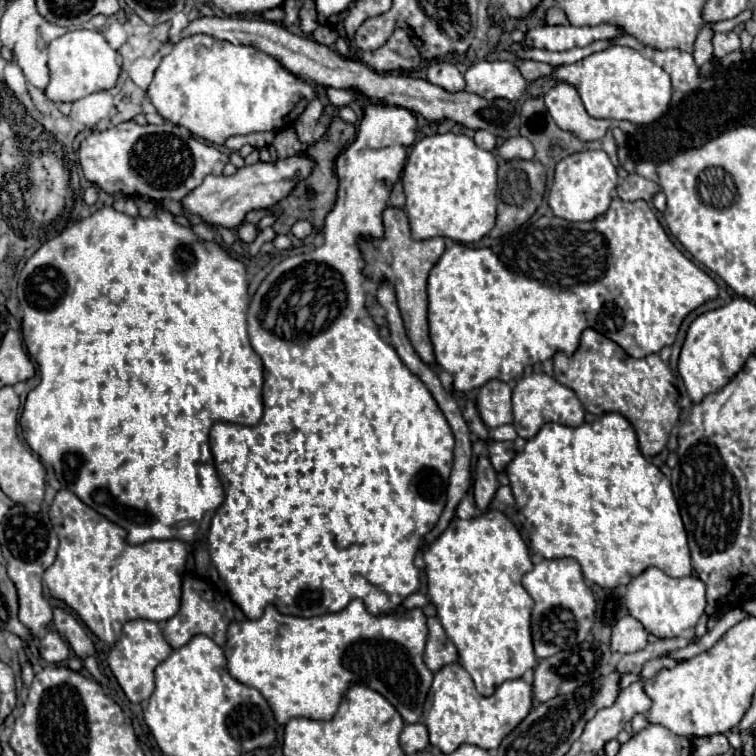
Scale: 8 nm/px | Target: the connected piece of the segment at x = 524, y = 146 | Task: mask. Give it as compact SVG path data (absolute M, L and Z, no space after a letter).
M513 136L507 138L499 148L497 154L501 156L501 160L509 162L509 160L531 160L535 156L535 150L531 148L531 142L523 136Z

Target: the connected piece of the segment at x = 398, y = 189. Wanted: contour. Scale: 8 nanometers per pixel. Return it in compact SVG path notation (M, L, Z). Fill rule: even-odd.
M397 182L397 184L393 186L389 204L395 206L395 208L403 208L403 206L405 206L405 194L403 194L403 186L401 186L401 182Z

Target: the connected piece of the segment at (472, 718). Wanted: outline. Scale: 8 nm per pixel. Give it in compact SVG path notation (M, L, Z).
M459 664L443 666L433 680L431 696L423 708L423 724L429 728L431 744L443 754L451 754L461 744L475 744L487 750L499 748L501 740L529 714L531 710L531 686L521 678L503 682L493 696L481 696L469 672Z

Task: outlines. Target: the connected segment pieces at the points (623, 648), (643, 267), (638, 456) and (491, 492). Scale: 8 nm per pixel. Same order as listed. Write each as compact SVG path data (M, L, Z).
M623 616L621 620L615 622L613 626L613 636L611 636L611 650L627 654L627 652L639 652L647 646L647 630L639 620L633 616Z
M613 198L609 210L605 214L597 216L591 222L569 222L569 220L545 214L539 220L527 222L521 228L517 228L515 232L503 236L503 240L499 244L489 246L489 248L469 248L465 244L451 244L441 254L441 258L435 262L435 266L431 268L429 278L427 278L429 338L431 338L431 344L433 344L433 354L435 354L437 366L453 376L453 388L459 390L459 392L469 392L473 388L483 386L485 382L489 382L493 378L497 378L501 382L515 380L515 378L523 376L523 370L527 366L549 360L549 358L553 358L555 352L565 352L567 356L571 356L577 350L581 332L585 328L595 328L599 334L611 338L629 356L645 358L649 354L659 352L663 346L671 346L675 342L675 336L677 336L677 330L681 326L683 318L693 308L699 308L703 302L715 300L717 294L719 294L719 286L713 282L713 278L707 272L703 272L699 266L695 266L689 258L685 258L683 252L669 240L667 232L663 230L663 226L659 224L657 216L653 214L653 210L649 208L649 204L645 200L623 202L621 198Z
M609 412L603 414L601 418L593 420L593 422L583 422L581 426L561 426L555 422L547 422L543 424L543 428L525 442L525 448L521 452L517 452L517 456L511 460L511 464L507 464L505 474L509 478L509 486L515 498L515 506L519 508L519 512L525 516L525 530L529 532L529 540L531 540L531 550L535 554L541 554L543 558L575 558L579 562L579 566L583 568L583 576L587 580L591 580L593 584L601 586L601 588L617 588L617 586L625 586L629 584L635 576L639 576L643 570L647 570L649 566L655 566L659 570L663 570L669 576L681 578L681 576L689 576L693 566L691 566L691 556L689 556L689 546L687 546L687 534L679 516L679 506L677 500L673 496L671 490L671 482L669 478L655 466L649 464L637 444L637 436L633 426L629 424L629 420L619 414L619 412Z
M481 456L477 462L477 474L475 474L475 502L483 512L489 508L489 502L493 500L497 488L499 488L497 472L495 468L491 468L489 458Z

